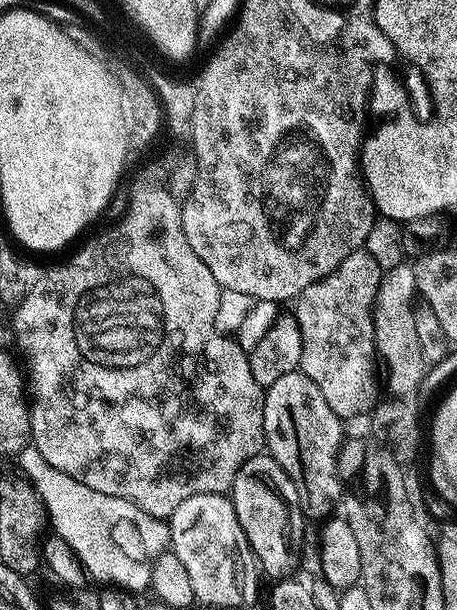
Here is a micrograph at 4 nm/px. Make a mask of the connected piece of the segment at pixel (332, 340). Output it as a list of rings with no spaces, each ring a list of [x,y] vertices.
[[[365,250],[353,252],[344,258],[344,262],[340,262],[340,266],[336,266],[336,270],[332,270],[332,274],[320,278],[320,282],[312,282],[308,290],[298,295],[293,305],[295,308],[292,308],[292,315],[298,319],[302,339],[300,371],[316,382],[320,394],[324,394],[324,402],[328,402],[332,408],[332,414],[336,414],[343,422],[350,422],[357,416],[365,417],[380,399],[380,357],[378,349],[374,347],[374,313],[379,303],[378,287],[382,284],[382,277],[384,271],[370,253]]]

